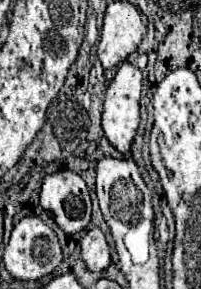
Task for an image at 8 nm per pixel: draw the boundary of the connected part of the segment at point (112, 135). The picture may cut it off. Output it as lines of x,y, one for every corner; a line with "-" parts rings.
124,62
112,82
106,88
106,98
104,98
104,112
102,112
102,128
110,144
118,152
128,152
130,144
136,136
138,122
140,122
140,90
142,90
142,70
138,70
134,64

